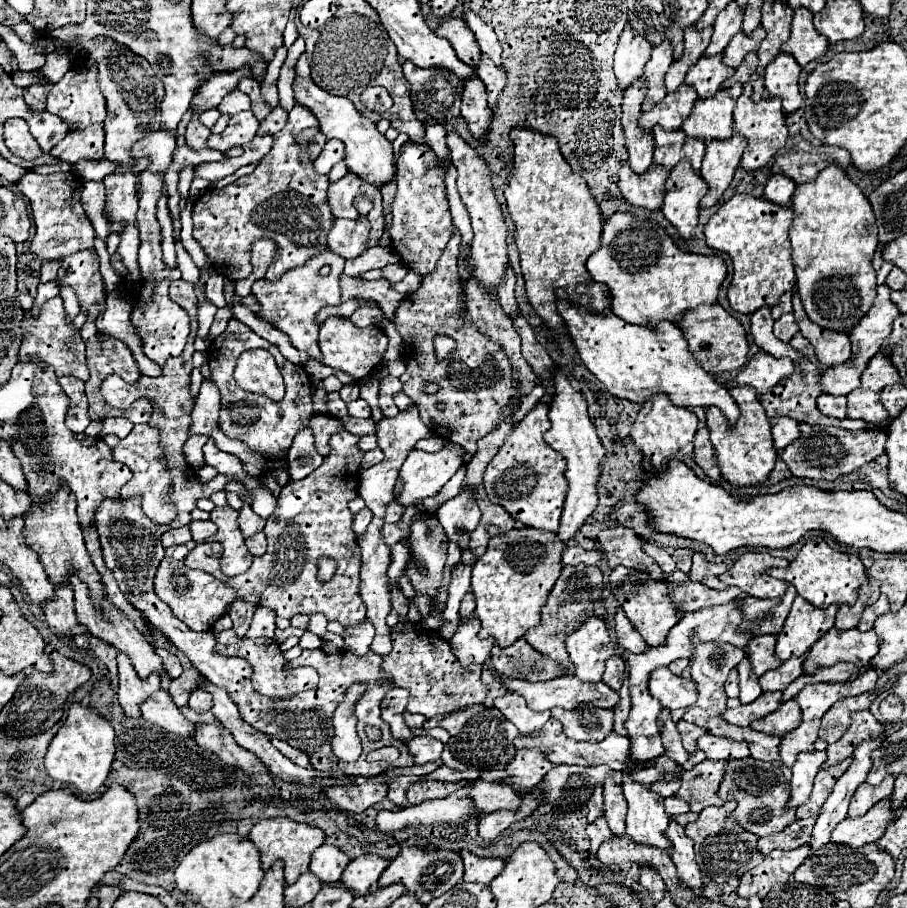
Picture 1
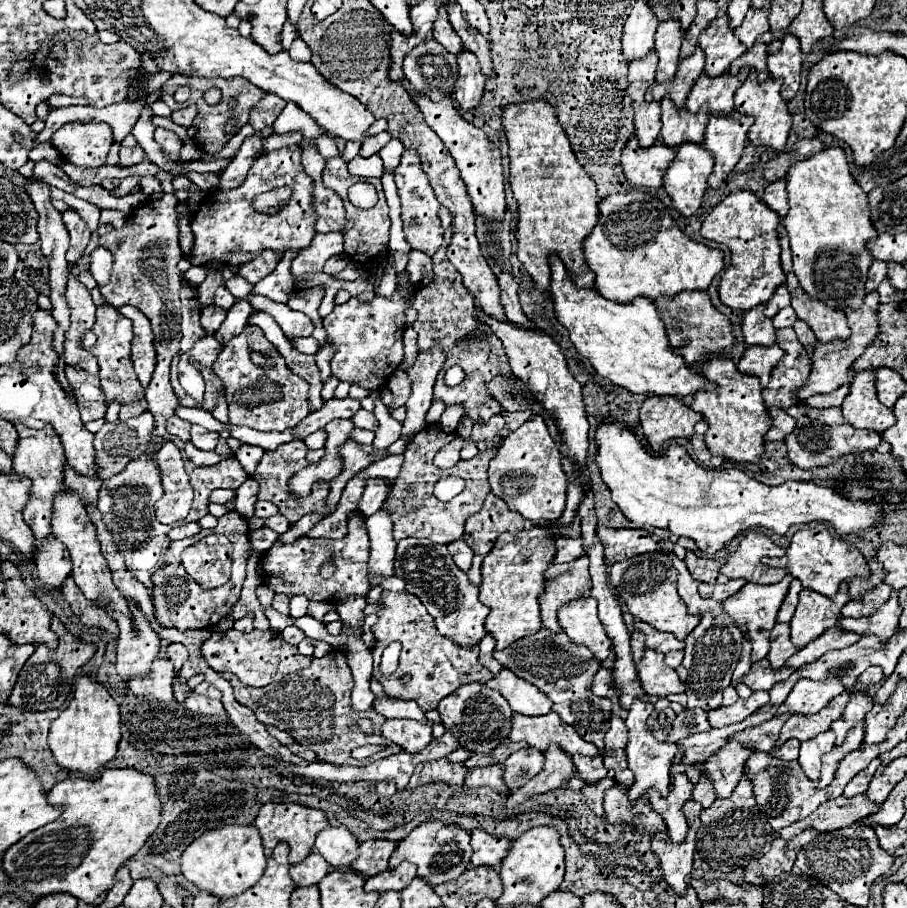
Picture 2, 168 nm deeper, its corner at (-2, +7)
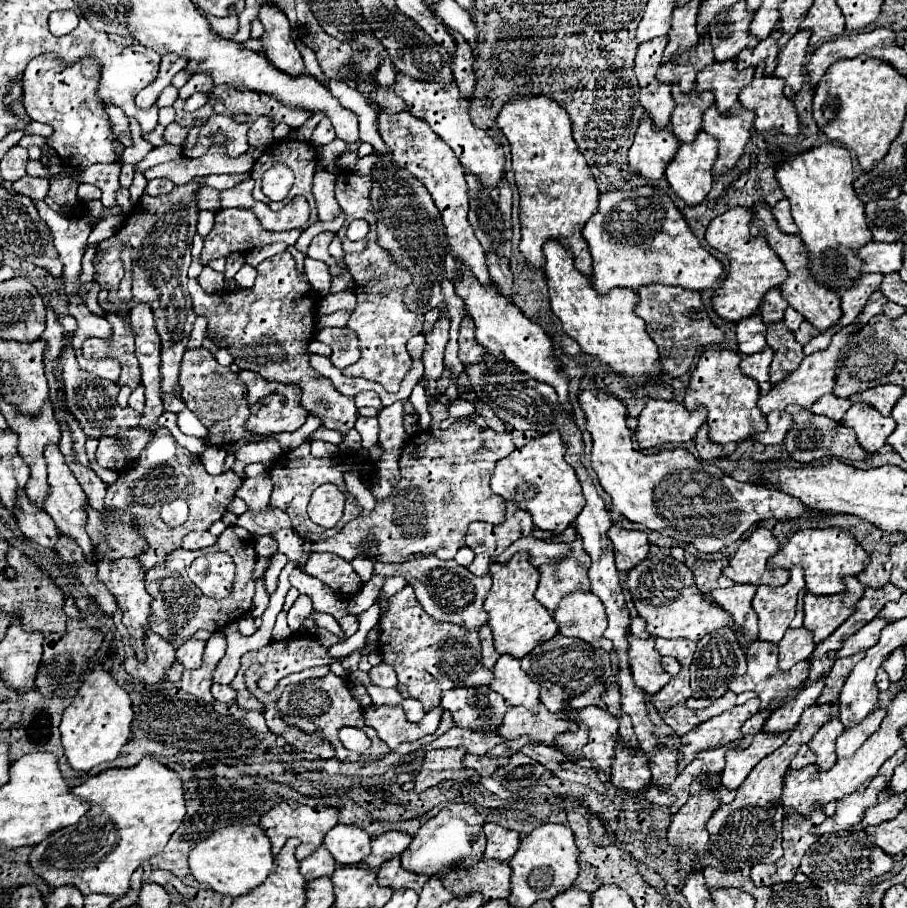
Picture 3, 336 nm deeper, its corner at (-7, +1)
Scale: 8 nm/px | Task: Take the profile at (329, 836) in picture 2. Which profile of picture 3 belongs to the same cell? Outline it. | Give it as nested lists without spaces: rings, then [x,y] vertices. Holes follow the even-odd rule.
[[[338,823],[326,833],[324,847],[340,865],[360,865],[370,853],[370,835],[356,825]]]

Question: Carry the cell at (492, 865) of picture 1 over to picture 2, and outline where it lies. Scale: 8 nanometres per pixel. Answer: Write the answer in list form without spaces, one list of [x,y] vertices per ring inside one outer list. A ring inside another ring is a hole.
[[[475,829],[471,833],[471,845],[473,845],[473,857],[471,863],[473,867],[493,867],[499,869],[503,857],[509,851],[511,841],[505,837],[491,837],[481,829]]]

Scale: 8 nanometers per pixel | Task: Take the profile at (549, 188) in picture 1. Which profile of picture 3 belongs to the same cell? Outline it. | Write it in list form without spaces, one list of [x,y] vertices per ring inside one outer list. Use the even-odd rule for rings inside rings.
[[[538,95],[538,97],[528,97],[528,99],[506,103],[500,109],[496,123],[512,147],[512,167],[516,173],[516,187],[520,193],[520,225],[522,225],[520,251],[524,253],[526,261],[532,267],[542,267],[542,243],[548,239],[556,239],[572,255],[576,269],[584,273],[586,277],[590,277],[592,257],[582,237],[582,227],[598,211],[598,187],[588,169],[584,155],[578,151],[572,139],[572,121],[566,109],[562,109],[554,99]]]

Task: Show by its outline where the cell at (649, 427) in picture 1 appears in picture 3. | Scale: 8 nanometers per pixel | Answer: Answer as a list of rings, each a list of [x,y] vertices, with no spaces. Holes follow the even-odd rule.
[[[650,399],[638,417],[638,427],[634,435],[640,449],[662,447],[664,443],[680,445],[690,441],[704,421],[704,405],[698,405],[694,411],[688,411],[676,401]]]

